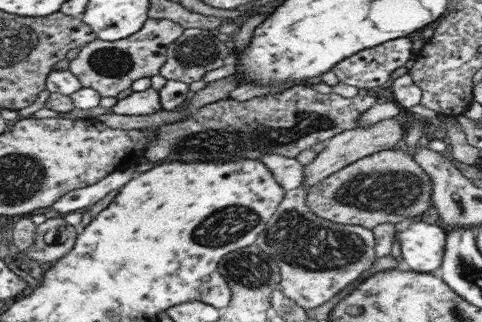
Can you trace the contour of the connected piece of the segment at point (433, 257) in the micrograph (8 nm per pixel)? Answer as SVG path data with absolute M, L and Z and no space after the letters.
M408 221L395 230L394 239L399 243L403 266L421 273L430 273L439 267L445 248L445 228L439 224Z

